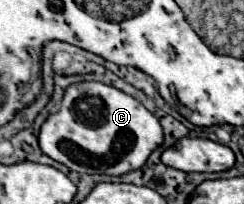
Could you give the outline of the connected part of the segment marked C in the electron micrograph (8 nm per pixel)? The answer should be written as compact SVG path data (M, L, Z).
M101 82L71 84L65 90L59 112L51 114L39 132L41 150L79 174L123 176L141 168L161 144L163 130L159 120L133 96Z

